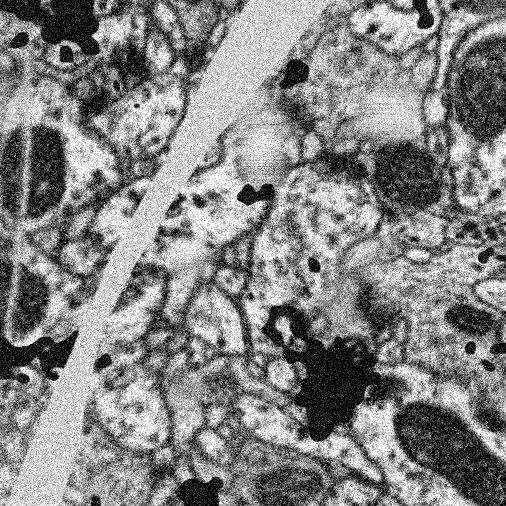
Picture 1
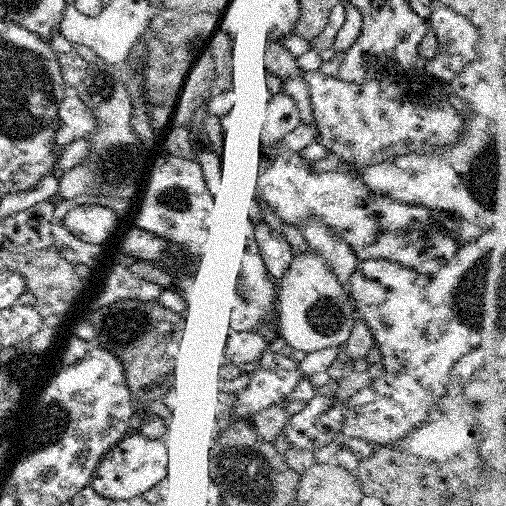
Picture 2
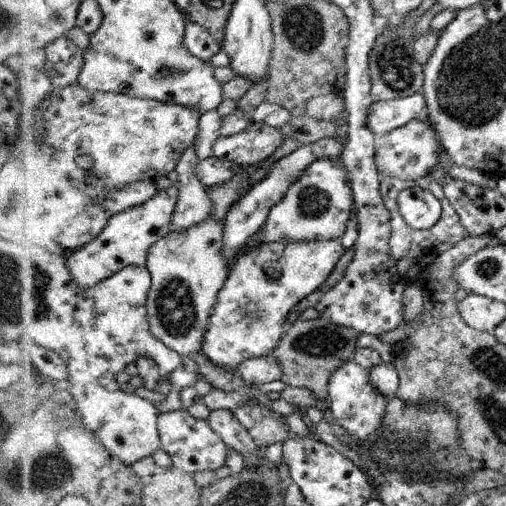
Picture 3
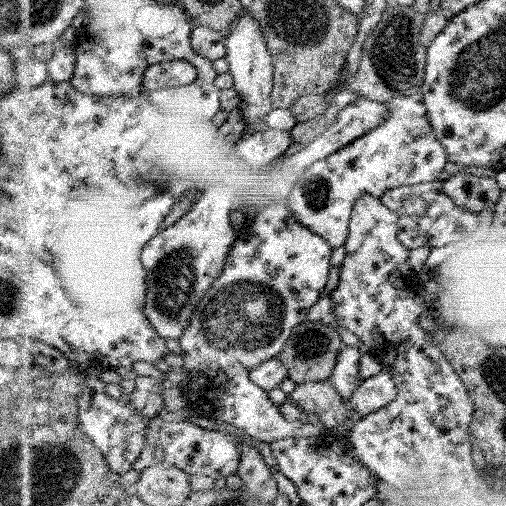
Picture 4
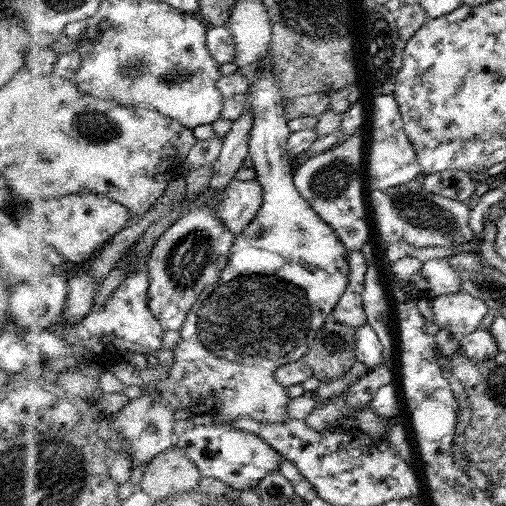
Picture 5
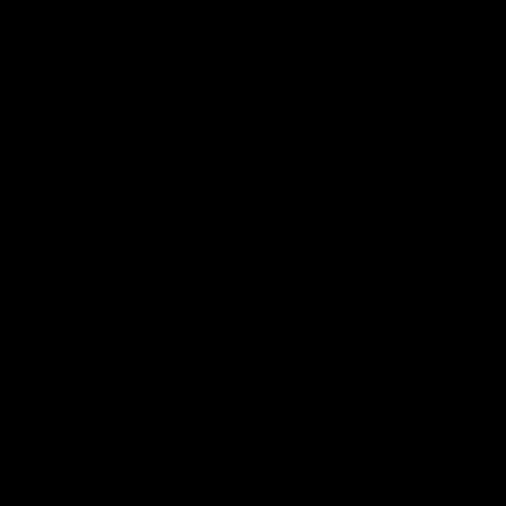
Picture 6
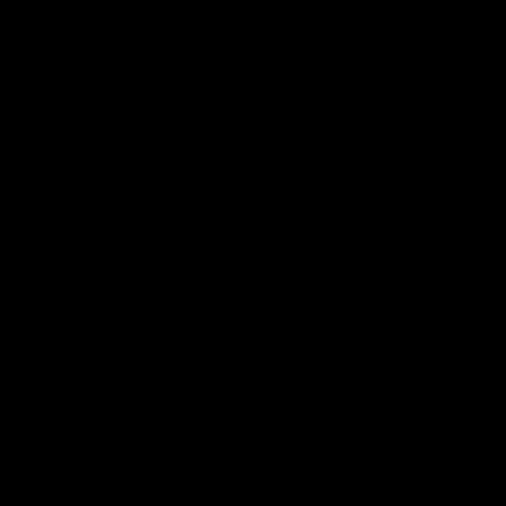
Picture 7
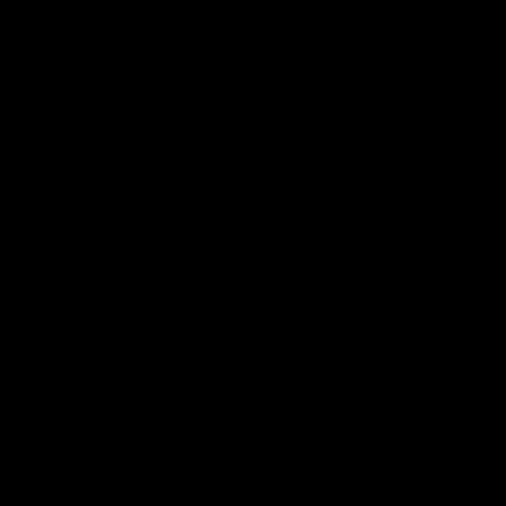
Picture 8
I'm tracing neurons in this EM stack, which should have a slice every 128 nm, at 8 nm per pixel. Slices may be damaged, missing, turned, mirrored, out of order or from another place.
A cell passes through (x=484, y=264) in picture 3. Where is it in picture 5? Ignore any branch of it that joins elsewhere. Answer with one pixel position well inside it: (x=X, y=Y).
(x=438, y=279)

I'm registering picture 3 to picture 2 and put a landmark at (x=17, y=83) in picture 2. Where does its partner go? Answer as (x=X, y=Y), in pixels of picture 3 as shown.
(x=471, y=75)

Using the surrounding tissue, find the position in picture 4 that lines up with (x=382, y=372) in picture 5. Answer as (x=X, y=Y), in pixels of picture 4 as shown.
(x=360, y=374)

